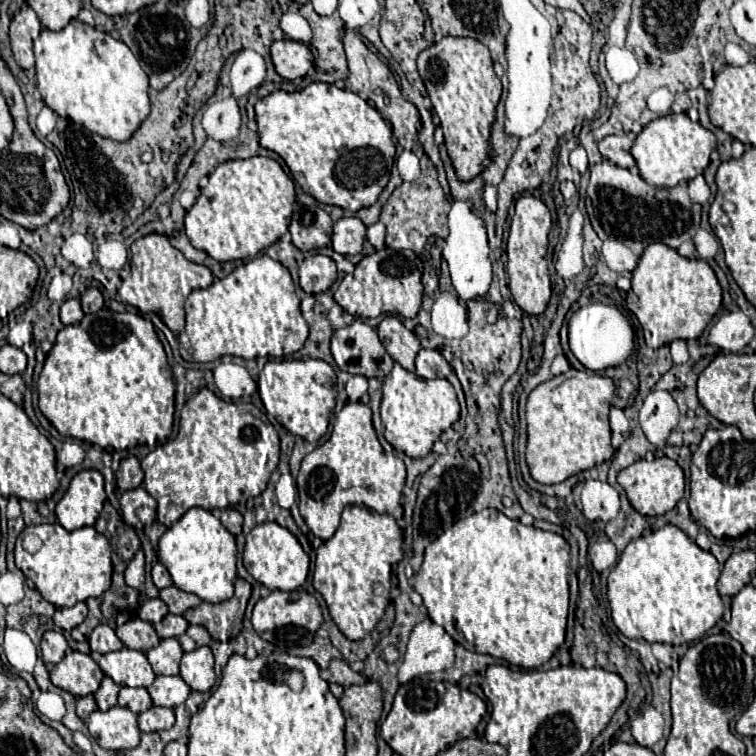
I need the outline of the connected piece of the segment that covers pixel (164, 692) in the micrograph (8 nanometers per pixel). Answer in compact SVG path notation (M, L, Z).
M156 676L152 686L148 686L148 692L156 706L176 708L186 702L190 686L180 676Z

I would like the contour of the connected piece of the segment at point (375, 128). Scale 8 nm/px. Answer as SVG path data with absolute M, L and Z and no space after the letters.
M312 82L304 90L296 92L272 92L258 100L256 122L260 146L276 152L290 168L296 184L312 194L322 204L334 204L344 210L360 210L372 206L390 180L390 170L394 164L396 146L392 142L392 130L386 126L384 118L376 108L350 90L340 90L326 82Z

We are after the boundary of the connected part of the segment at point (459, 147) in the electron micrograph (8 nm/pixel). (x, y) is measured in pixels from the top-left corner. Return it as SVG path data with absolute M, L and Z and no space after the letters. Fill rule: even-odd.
M446 36L440 42L432 44L428 50L422 50L418 56L418 74L426 86L426 94L432 102L432 112L438 116L442 132L444 132L444 144L448 148L448 156L452 160L452 166L456 170L456 176L460 182L470 182L476 176L480 176L490 166L490 132L492 124L496 120L496 106L502 96L502 84L498 76L494 74L494 66L490 60L490 52L484 44L472 38L452 38Z

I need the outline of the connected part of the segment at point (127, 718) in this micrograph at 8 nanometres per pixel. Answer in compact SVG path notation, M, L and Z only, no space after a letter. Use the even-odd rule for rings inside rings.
M114 706L106 712L94 710L86 726L90 736L98 742L98 746L106 750L128 750L136 748L140 742L140 728L136 722L136 714L128 708Z

